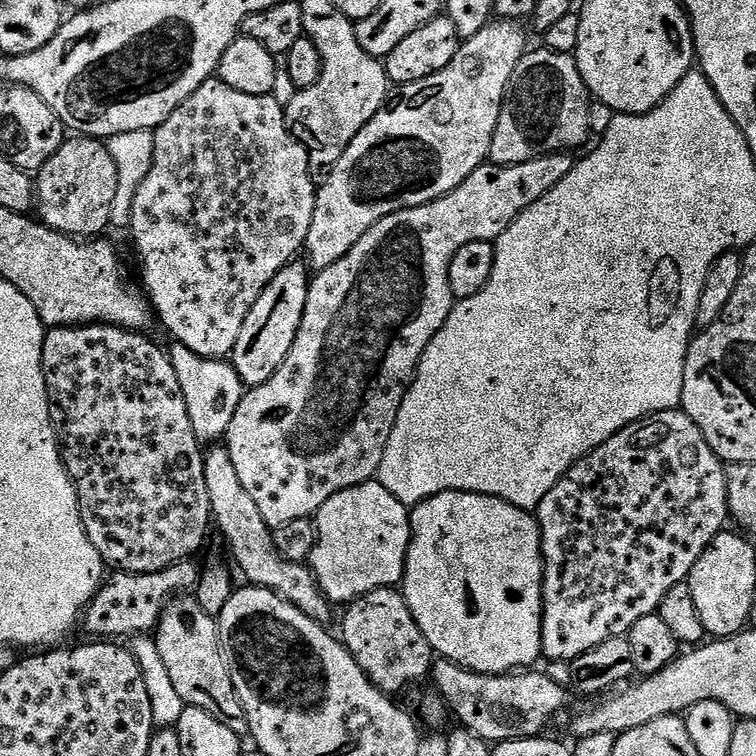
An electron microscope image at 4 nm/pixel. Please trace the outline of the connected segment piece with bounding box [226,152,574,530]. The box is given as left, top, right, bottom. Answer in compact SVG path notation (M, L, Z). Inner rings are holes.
M555 152L542 158L534 158L530 162L521 164L494 164L485 162L480 165L470 178L466 178L454 191L431 200L428 204L407 208L401 212L390 214L382 218L358 242L345 256L334 266L321 268L311 277L308 285L308 297L306 298L306 310L302 314L302 326L298 326L298 334L294 338L294 346L290 346L290 354L286 354L286 362L278 366L278 370L266 382L262 382L257 388L248 388L245 391L242 402L238 402L238 410L234 414L234 422L230 422L230 430L226 437L226 447L230 454L230 462L234 462L234 470L246 494L258 506L262 518L266 518L269 528L275 530L284 528L287 524L293 524L299 520L307 520L315 517L319 508L326 506L329 498L334 498L342 490L350 490L350 486L365 484L379 473L382 466L382 458L386 454L386 442L390 442L390 430L394 430L394 422L398 422L398 410L402 410L404 393L416 376L422 354L426 354L426 346L442 330L446 318L450 318L454 307L454 297L450 290L450 262L454 262L454 254L462 250L475 240L487 240L494 242L506 229L513 224L520 214L534 202L541 200L566 174L570 174L573 157L567 152Z

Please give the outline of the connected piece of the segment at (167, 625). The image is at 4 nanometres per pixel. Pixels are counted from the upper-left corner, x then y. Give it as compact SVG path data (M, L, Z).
M181 594L168 601L156 624L154 639L158 654L162 654L162 663L174 682L174 690L182 694L185 705L206 710L206 714L230 726L234 734L241 738L247 737L249 730L246 710L236 693L230 657L224 651L217 617L206 614L195 595Z

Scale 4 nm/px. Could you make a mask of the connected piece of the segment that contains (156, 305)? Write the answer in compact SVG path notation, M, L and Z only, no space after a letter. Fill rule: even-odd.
M213 78L206 81L166 122L162 122L154 129L154 162L150 174L138 188L134 196L130 221L132 220L132 240L136 243L136 252L144 263L144 280L142 288L146 293L158 320L164 323L164 328L173 337L175 343L194 350L194 354L205 356L211 360L223 360L231 357L234 346L238 342L238 334L242 334L242 325L246 323L246 314L254 310L254 302L270 286L272 279L282 271L286 265L293 263L296 256L301 255L302 249L308 243L310 222L314 222L314 206L316 205L317 181L312 181L314 169L308 157L308 147L300 140L288 126L286 108L283 103L275 100L275 95L259 96L258 94L242 94L242 90L234 90L234 86L226 86L224 81Z

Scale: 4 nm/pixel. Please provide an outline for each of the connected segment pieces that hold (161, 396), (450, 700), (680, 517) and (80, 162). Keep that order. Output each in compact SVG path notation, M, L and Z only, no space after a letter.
M86 324L74 328L50 328L45 331L44 345L42 346L42 358L44 359L44 377L48 387L48 397L50 398L50 418L56 428L56 439L60 442L60 450L64 457L64 469L72 477L72 482L76 486L78 502L80 503L80 513L82 514L82 526L86 526L86 534L90 542L94 542L94 550L103 558L105 565L122 572L133 572L134 574L150 574L151 572L161 572L175 564L181 564L183 560L192 560L195 552L204 544L204 539L208 536L208 527L213 527L212 507L210 506L210 493L206 491L206 470L204 469L205 449L202 447L199 438L194 434L194 426L190 426L190 410L186 410L186 398L182 398L182 386L178 386L178 374L174 374L171 355L164 352L152 340L144 337L145 333L131 328L119 328L113 324Z
M443 658L437 659L433 663L431 677L435 691L444 698L444 703L454 713L463 727L471 729L483 740L489 742L499 742L501 740L517 740L518 738L530 738L541 735L545 731L544 727L563 710L568 704L569 689L565 685L554 682L549 678L547 671L532 672L536 670L517 670L505 672L498 676L491 676L485 672L471 672L468 668L463 668L461 664L456 664L452 660Z
M682 410L659 412L639 420L637 424L626 426L614 438L610 438L602 446L598 446L588 456L583 456L572 469L563 476L542 498L534 515L540 521L540 541L544 550L544 621L542 622L542 656L545 661L577 660L586 650L594 650L602 642L612 636L627 636L628 632L638 622L638 618L653 615L659 609L662 598L674 590L674 586L685 583L694 570L698 558L714 542L714 538L725 531L729 523L728 510L728 474L723 460L710 450L702 430L694 426L694 422Z
M73 135L35 173L36 198L39 219L55 232L64 232L77 238L100 238L105 235L108 223L114 220L114 198L118 198L118 166L110 154L107 143L94 136Z

